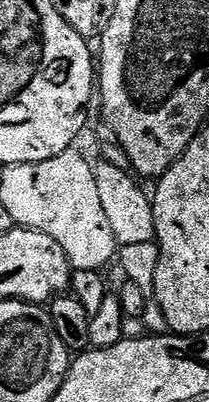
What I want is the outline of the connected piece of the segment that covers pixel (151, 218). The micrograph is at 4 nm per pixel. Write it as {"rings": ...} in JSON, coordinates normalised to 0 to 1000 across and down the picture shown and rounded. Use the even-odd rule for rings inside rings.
{"rings":[[[402,308],[368,336],[340,371],[402,391],[407,408],[440,423],[445,448],[464,455],[464,478],[517,540],[522,567],[541,575],[545,597],[565,614],[722,602],[742,595],[742,527],[718,485],[660,463],[670,455],[603,423],[555,418],[512,403],[493,388],[488,346],[435,308]]]}

